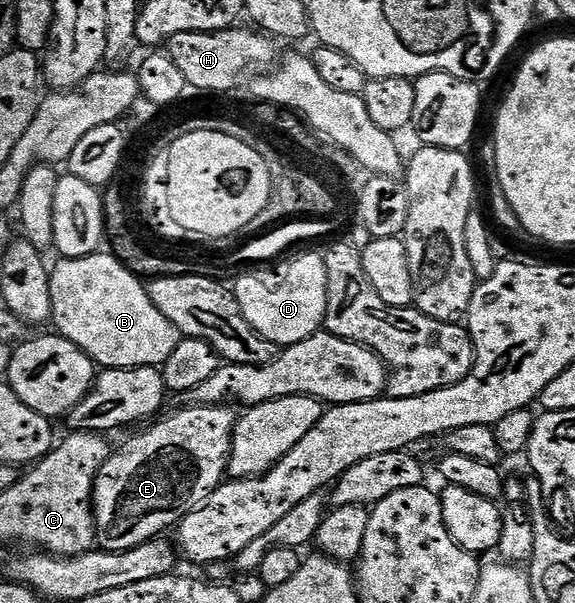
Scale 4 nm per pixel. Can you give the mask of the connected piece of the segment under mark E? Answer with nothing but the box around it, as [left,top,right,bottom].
[93,405,239,551]

